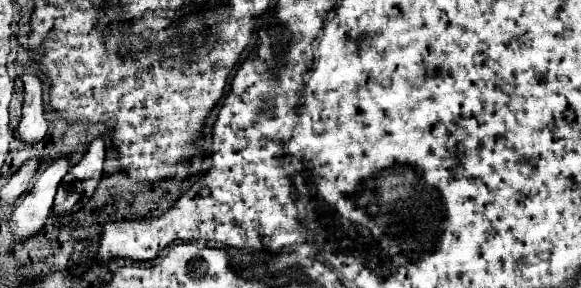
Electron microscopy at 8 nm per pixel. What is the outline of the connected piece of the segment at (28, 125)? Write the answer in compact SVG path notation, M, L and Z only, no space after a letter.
M22 67L18 69L24 81L24 109L18 133L24 145L36 145L44 139L48 131L48 121L44 117L44 105L42 105L42 81L36 75L26 73Z

